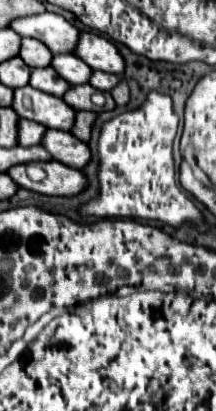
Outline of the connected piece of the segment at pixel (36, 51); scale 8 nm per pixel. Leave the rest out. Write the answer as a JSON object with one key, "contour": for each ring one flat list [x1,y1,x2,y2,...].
{"contour":[[23,38,21,40,19,56,29,68,49,66,49,62,51,62,51,50,43,42,39,42,35,38]]}

